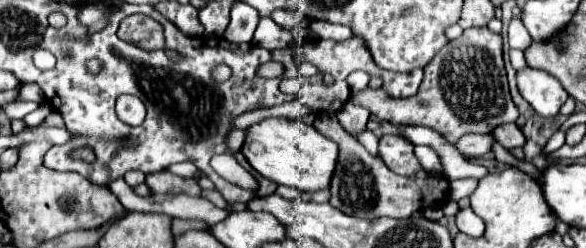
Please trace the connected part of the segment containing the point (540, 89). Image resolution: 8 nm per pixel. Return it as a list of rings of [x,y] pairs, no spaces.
[[[537,68],[517,70],[517,88],[523,100],[529,102],[533,110],[543,118],[557,116],[559,108],[569,98],[569,94],[565,94],[565,88],[557,82],[557,78]]]

